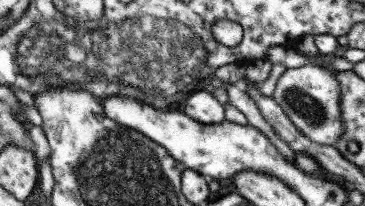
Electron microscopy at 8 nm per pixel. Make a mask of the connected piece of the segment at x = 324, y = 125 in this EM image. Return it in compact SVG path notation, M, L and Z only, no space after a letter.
M311 64L286 69L274 87L272 98L306 139L314 145L336 148L338 139L344 135L344 124L340 112L340 84L333 73Z

